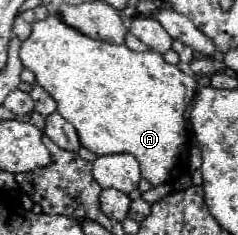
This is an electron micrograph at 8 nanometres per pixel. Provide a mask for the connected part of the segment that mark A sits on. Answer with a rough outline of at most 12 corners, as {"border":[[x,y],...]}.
{"border":[[35,22],[21,62],[81,146],[189,168],[193,76]]}

